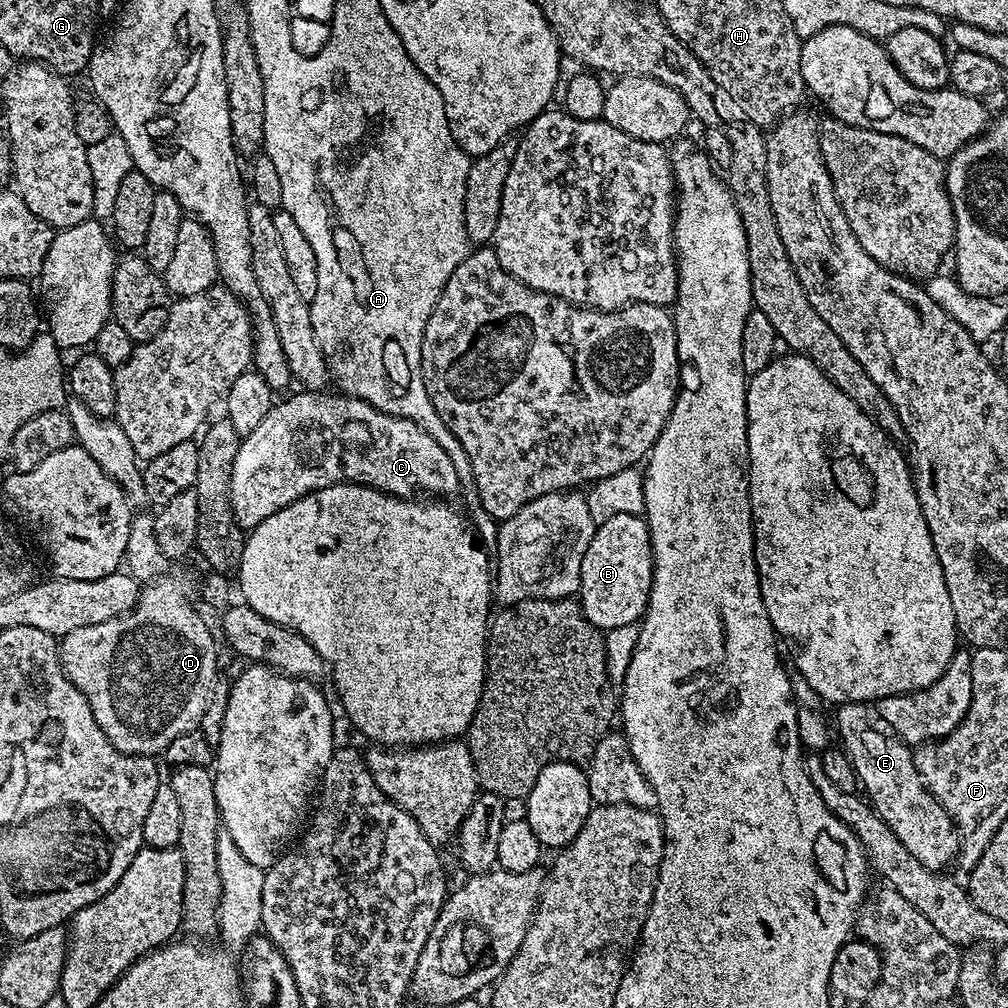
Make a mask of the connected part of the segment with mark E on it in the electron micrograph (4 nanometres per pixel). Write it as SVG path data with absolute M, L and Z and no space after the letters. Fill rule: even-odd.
M867 703L842 704L835 711L834 728L840 731L839 743L848 753L859 787L872 809L879 814L882 822L886 822L886 826L890 826L890 830L894 830L894 834L898 834L898 842L902 842L902 846L906 846L906 850L910 850L922 866L947 869L947 864L959 857L960 833L950 813L932 797L922 782L914 766L913 749L883 727L875 728Z

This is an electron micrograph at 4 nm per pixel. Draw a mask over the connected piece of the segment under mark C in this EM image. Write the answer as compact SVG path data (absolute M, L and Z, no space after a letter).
M297 390L284 401L273 403L270 414L262 418L261 424L246 434L234 457L234 471L230 477L230 506L238 526L245 530L257 528L270 514L278 514L286 506L298 502L308 492L317 492L335 484L365 484L389 496L412 498L416 492L429 492L432 498L452 498L462 481L454 462L414 422L401 416L391 416L356 396L335 394L328 396L325 391L309 392Z

